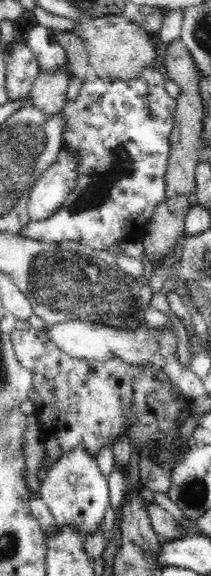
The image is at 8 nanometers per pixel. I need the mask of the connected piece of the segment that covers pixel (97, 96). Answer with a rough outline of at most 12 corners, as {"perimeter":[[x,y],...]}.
{"perimeter":[[166,75],[91,77],[63,107],[74,191],[20,235],[142,241],[165,199]]}

